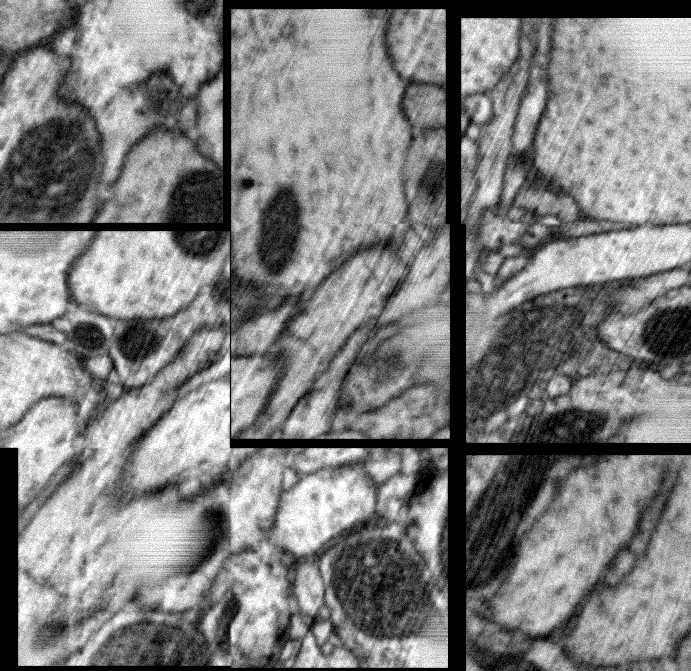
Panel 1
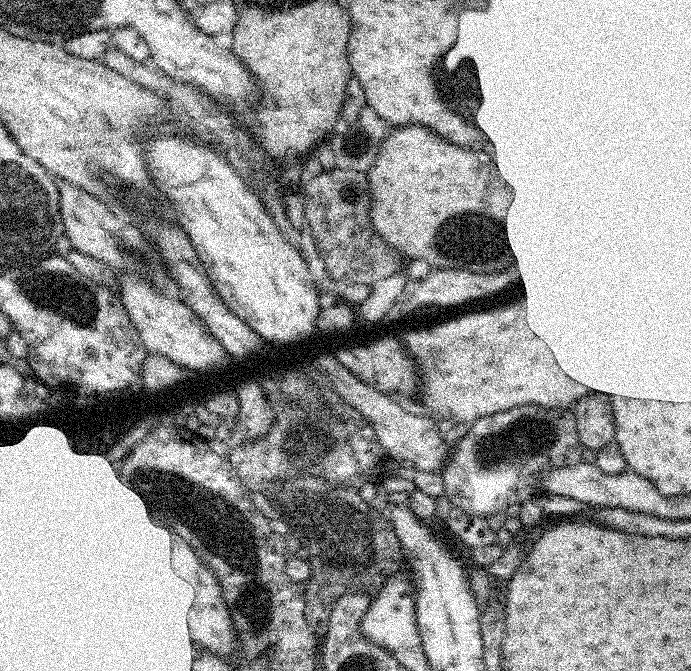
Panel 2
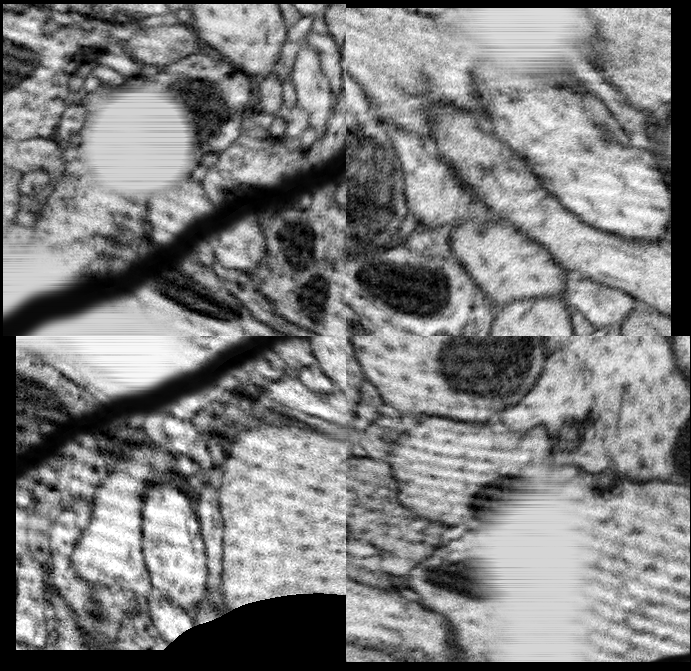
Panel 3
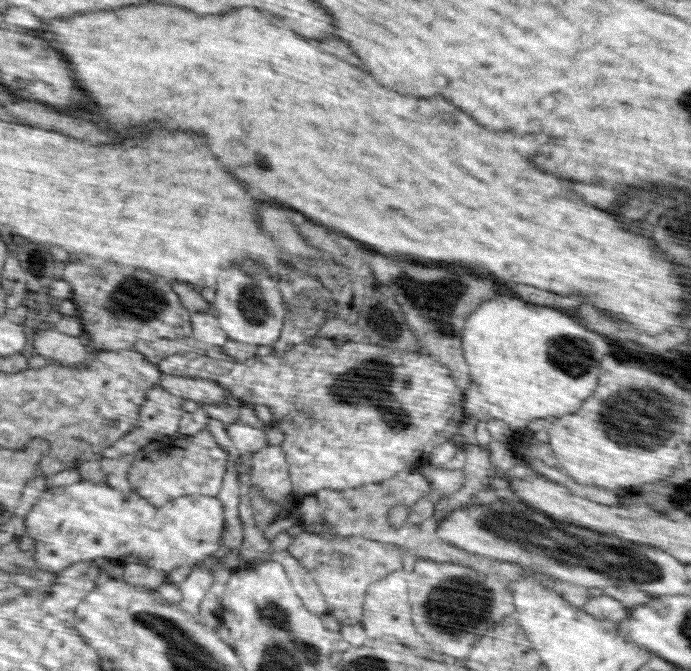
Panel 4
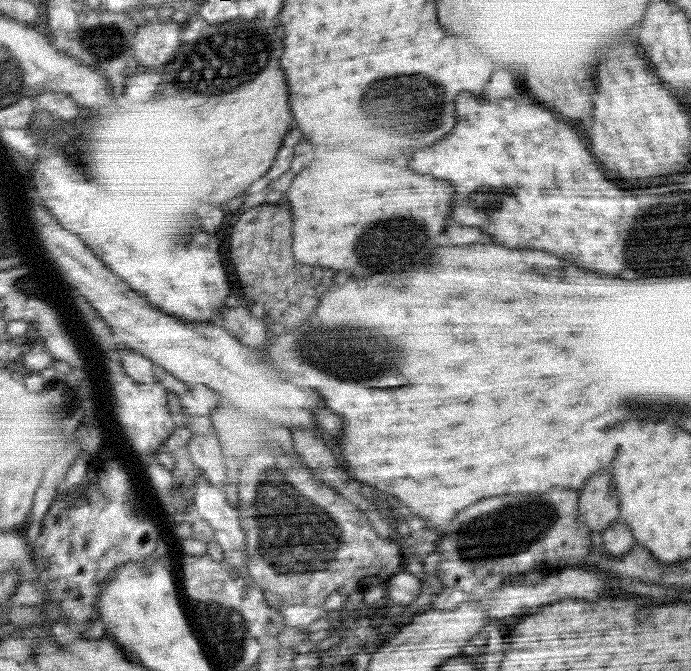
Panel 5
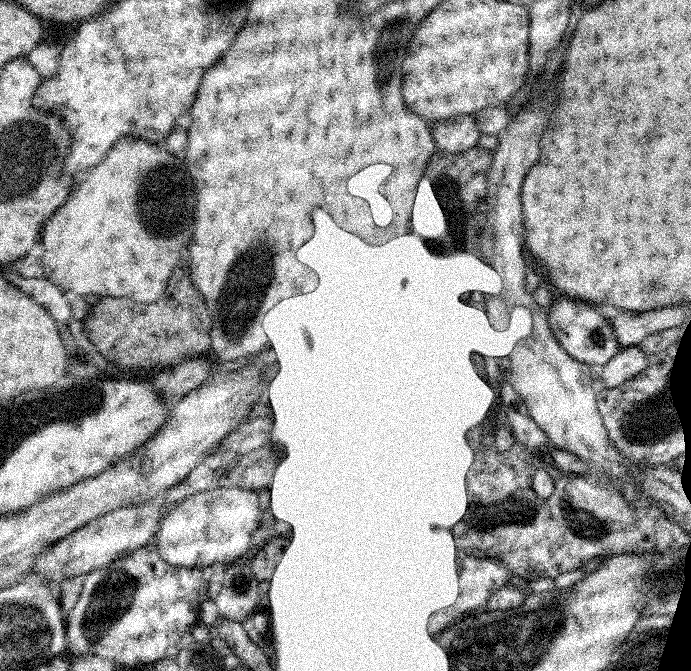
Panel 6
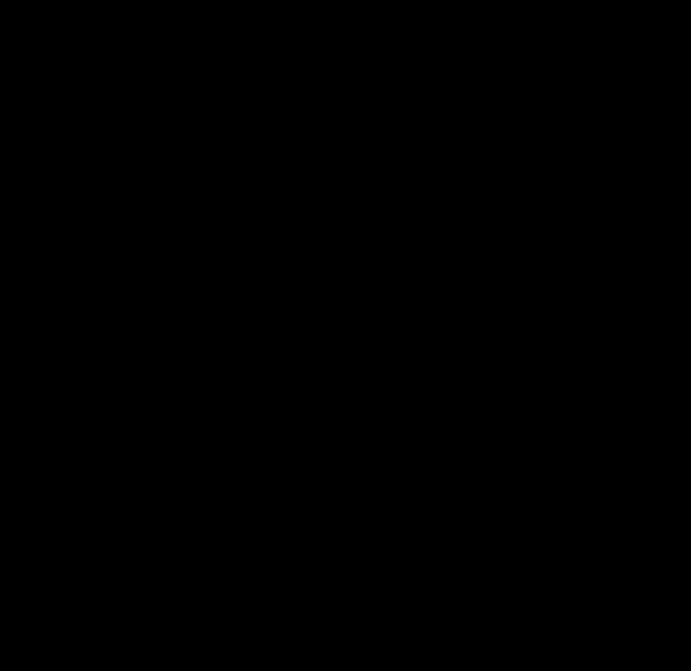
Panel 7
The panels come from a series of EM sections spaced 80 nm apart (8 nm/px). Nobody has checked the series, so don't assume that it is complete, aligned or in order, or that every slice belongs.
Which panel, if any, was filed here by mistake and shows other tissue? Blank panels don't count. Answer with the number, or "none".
4

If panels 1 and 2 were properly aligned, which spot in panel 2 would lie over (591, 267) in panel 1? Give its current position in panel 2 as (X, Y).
(431, 587)

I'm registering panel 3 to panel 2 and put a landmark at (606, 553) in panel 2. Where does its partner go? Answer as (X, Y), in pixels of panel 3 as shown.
(324, 459)

